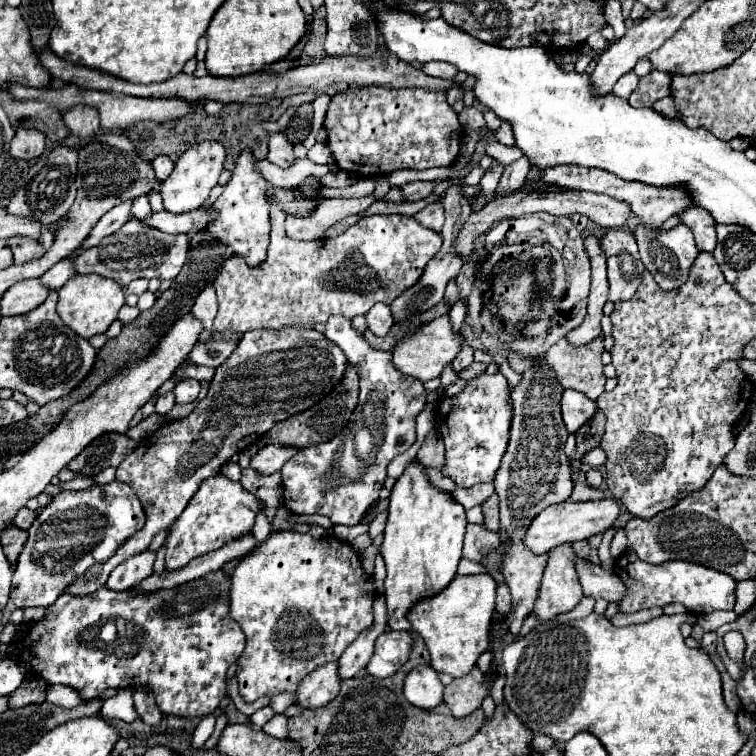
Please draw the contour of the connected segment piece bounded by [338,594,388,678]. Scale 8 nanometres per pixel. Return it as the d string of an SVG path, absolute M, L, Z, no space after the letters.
M376 596L374 600L374 622L368 630L364 630L356 642L352 642L346 652L340 656L340 678L352 678L360 670L368 666L368 660L372 658L374 652L374 642L380 634L388 630L388 608L384 604L384 596Z

